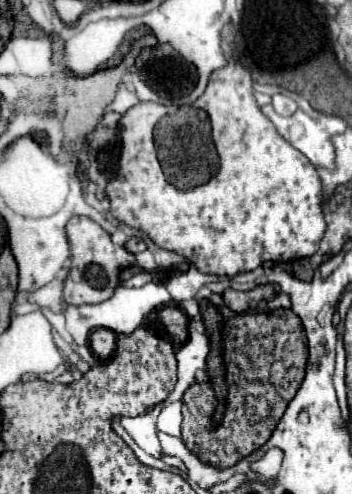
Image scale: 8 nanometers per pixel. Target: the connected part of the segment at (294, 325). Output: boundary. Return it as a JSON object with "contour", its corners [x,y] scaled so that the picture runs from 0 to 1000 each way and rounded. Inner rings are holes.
{"contour":[[[832,626],[759,634],[685,634],[634,662],[634,731],[645,763],[645,828],[628,860],[599,868],[611,804],[594,775],[548,775],[520,800],[520,897],[577,937],[656,945],[707,925],[776,881],[821,812],[838,804],[872,739],[872,682],[861,654]],[[764,711],[764,719],[759,719]],[[753,779],[753,787],[747,787]],[[588,885],[588,889],[560,889]]]}

